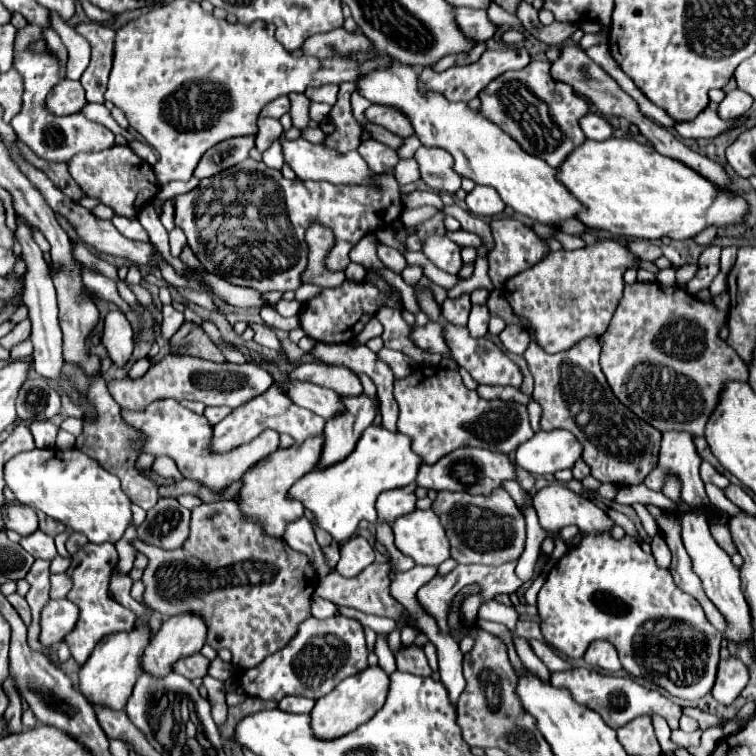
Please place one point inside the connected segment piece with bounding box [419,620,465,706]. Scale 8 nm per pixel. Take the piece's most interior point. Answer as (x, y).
(448, 651)

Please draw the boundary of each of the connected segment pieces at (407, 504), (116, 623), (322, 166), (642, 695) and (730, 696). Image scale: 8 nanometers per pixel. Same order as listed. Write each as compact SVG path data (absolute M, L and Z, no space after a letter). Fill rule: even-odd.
M411 484L407 488L397 488L397 490L387 490L377 498L377 524L387 522L389 526L395 524L399 516L405 516L415 510L415 486Z
M89 542L77 554L71 556L71 566L67 574L73 582L73 588L69 590L69 600L79 606L79 620L75 628L65 636L65 640L77 664L83 664L89 658L89 654L93 652L95 644L101 638L115 632L129 632L135 626L135 614L131 610L125 610L109 596L109 582L115 566L117 566L117 550L115 544L111 542L103 542L103 544Z
M297 138L297 140L283 140L283 154L287 164L293 168L293 172L303 178L303 180L327 180L331 184L375 184L377 178L381 174L375 174L365 160L359 156L357 150L349 150L345 154L341 154L335 148L329 148L325 144L313 144L305 138Z
M575 668L575 670L567 670L567 672L555 672L551 674L551 686L555 688L567 688L573 696L575 702L595 710L601 714L601 718L609 724L609 728L617 730L621 726L625 726L627 722L631 722L637 716L653 716L653 714L661 714L671 728L677 728L677 722L681 718L681 708L677 704L673 704L669 698L665 698L661 692L657 690L649 690L641 684L637 684L633 678L629 676L615 676L615 674L599 674L595 670L587 670L587 668Z
M731 656L731 658L719 662L717 678L715 678L715 686L713 686L711 694L715 696L717 702L727 706L741 694L747 680L749 680L747 666L739 658Z

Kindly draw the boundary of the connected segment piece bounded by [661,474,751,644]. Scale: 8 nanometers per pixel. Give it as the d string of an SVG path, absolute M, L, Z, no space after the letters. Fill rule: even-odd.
M667 474L665 482L663 482L663 494L675 502L677 506L677 516L681 522L681 538L683 538L683 546L693 562L693 570L697 572L699 580L703 582L705 594L713 600L713 604L723 612L729 628L725 632L727 638L747 644L751 640L751 614L749 614L749 606L745 602L745 596L741 592L741 580L739 580L739 570L733 566L729 554L715 542L715 538L709 532L709 522L705 518L703 512L695 510L693 506L689 506L687 502L683 502L681 498L681 480L677 476Z

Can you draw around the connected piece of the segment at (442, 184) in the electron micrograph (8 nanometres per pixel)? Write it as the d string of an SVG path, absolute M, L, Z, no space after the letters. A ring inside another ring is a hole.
M421 146L415 152L415 158L419 162L421 178L429 188L443 192L457 192L461 188L461 176L453 170L453 156L443 148Z

